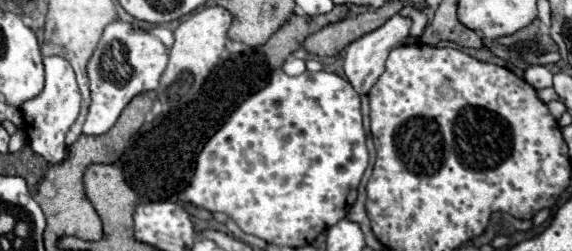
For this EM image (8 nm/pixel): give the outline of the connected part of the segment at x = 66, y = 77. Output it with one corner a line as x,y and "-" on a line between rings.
45,56
43,64
45,64
45,88
39,96
27,100
21,106
21,114
27,124
25,130
27,130
29,146
33,148
33,152
43,156
47,162
57,164
65,158
65,152
67,152
65,136
69,128
73,126
73,122
77,120
79,110
81,110
81,92
75,80
75,72
65,58

